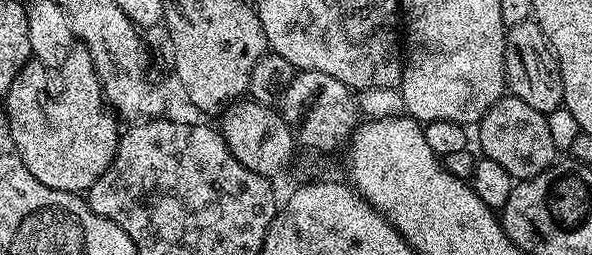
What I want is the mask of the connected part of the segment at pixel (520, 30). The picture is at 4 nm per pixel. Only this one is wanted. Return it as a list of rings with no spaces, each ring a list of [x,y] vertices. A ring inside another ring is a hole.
[[[530,18],[505,33],[505,82],[508,91],[517,96],[527,106],[546,114],[562,107],[563,78],[543,30],[537,21]]]

